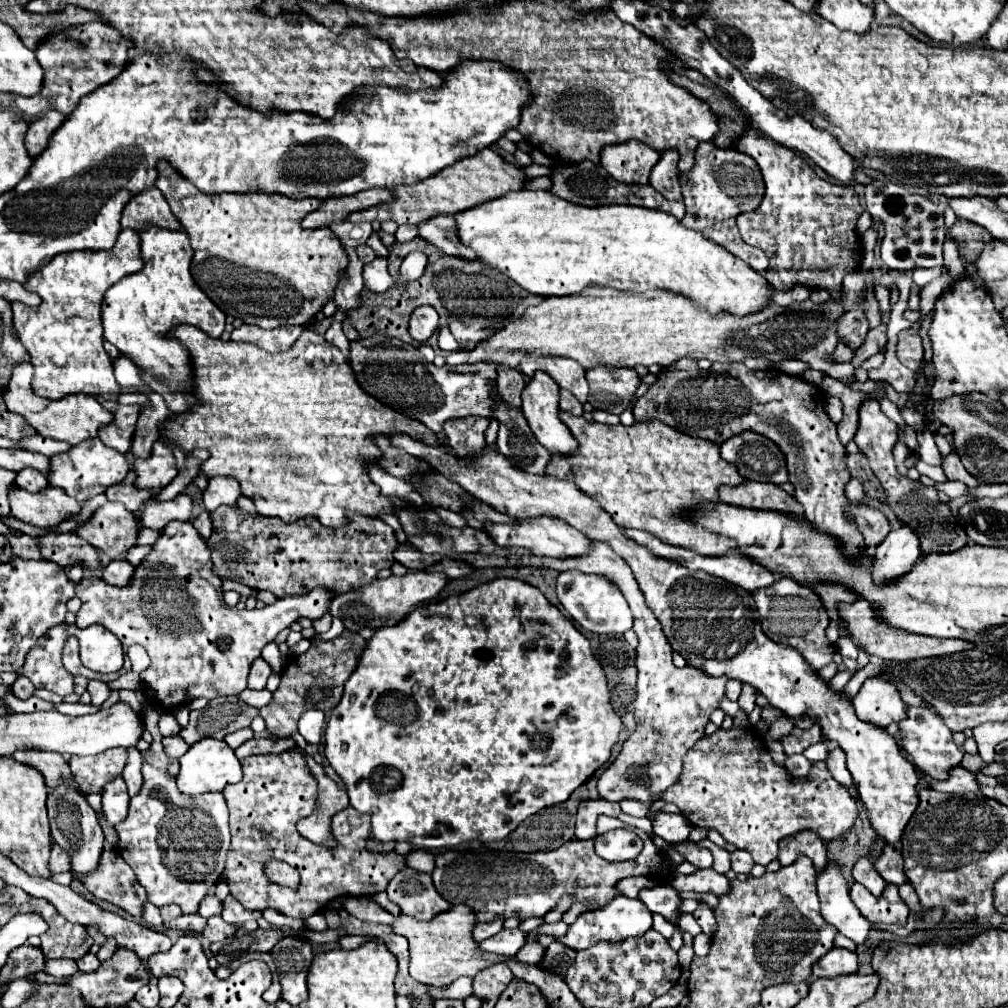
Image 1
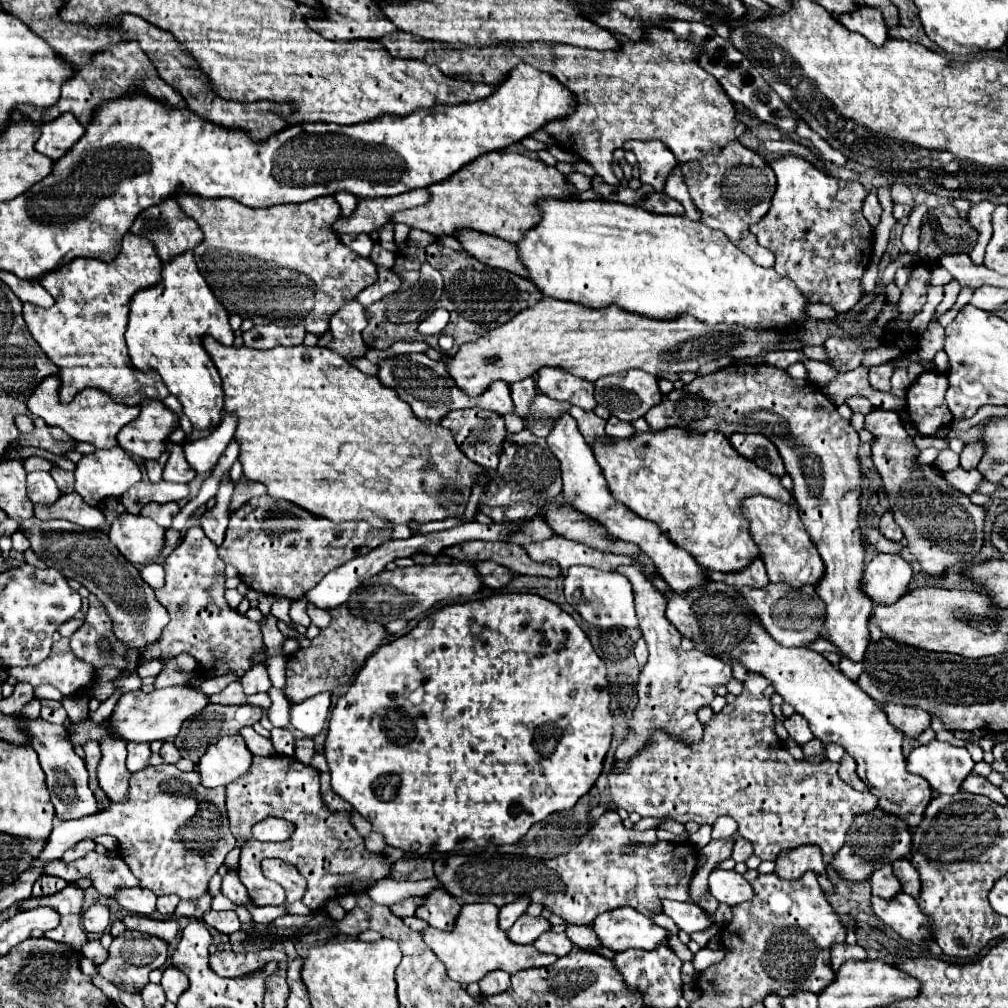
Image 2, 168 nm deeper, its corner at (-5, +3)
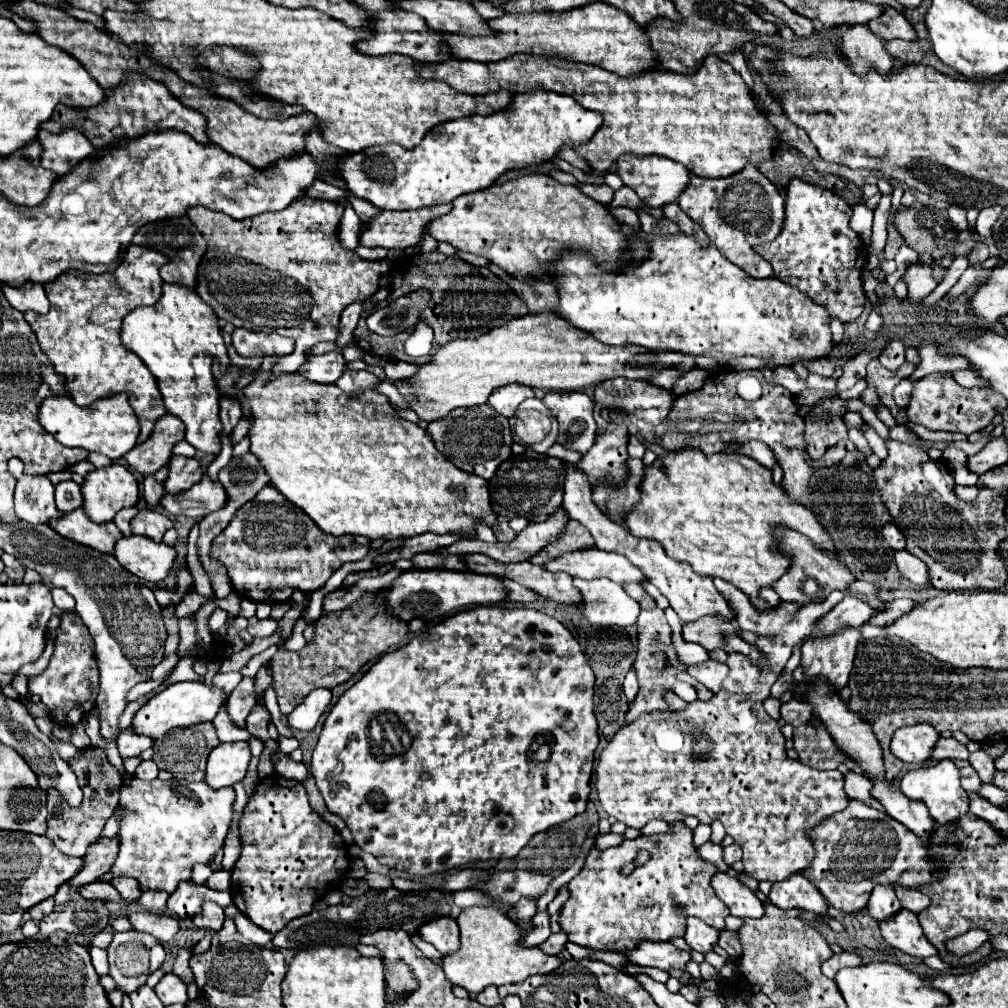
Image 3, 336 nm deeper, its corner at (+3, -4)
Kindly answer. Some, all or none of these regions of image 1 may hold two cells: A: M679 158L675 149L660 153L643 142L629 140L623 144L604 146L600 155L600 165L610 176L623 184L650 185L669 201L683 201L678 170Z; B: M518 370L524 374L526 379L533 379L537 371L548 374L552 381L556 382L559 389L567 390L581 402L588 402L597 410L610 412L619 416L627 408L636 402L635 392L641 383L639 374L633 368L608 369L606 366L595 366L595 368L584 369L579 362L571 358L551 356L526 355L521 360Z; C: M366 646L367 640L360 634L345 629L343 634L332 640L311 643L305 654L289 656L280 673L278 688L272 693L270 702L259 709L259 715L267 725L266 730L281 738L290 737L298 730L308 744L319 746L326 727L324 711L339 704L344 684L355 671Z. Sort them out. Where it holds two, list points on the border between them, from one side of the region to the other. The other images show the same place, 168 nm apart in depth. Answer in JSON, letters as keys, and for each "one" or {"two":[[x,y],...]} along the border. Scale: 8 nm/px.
{"A":{"two":[[660,153],[658,160],[650,171],[650,184]]},"B":{"two":[[586,369],[585,379],[588,385],[588,401]]},"C":{"two":[[323,711],[318,708],[307,709],[296,721],[298,729]]}}

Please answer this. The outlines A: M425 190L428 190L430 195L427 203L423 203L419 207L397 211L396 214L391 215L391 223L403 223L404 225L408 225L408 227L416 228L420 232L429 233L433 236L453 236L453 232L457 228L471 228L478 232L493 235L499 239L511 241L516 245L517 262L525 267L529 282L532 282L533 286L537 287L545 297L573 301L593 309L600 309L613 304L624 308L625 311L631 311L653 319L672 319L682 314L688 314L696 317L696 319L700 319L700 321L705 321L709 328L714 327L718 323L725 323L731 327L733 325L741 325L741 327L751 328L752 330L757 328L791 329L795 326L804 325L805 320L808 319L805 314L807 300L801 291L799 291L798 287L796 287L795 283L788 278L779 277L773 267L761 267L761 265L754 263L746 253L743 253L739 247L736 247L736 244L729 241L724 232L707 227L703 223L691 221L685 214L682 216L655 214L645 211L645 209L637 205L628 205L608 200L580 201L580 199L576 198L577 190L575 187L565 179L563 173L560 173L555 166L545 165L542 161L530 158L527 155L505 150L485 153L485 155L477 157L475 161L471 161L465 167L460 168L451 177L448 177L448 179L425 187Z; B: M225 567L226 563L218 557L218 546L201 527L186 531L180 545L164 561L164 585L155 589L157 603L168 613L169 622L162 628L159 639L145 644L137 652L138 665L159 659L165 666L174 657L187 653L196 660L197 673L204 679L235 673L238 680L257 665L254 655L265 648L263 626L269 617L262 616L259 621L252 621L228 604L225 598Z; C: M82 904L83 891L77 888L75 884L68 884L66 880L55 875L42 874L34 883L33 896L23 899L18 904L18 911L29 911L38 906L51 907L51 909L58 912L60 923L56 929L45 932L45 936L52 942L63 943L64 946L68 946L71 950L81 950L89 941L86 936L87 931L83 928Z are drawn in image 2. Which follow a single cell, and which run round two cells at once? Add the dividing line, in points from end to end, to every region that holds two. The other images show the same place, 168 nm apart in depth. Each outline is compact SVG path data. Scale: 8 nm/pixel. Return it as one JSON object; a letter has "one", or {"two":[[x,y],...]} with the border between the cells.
{"A":{"two":[[575,197],[540,198],[534,204],[539,221],[515,244]]},"B":"one","C":{"two":[[69,885],[51,894],[33,896]]}}

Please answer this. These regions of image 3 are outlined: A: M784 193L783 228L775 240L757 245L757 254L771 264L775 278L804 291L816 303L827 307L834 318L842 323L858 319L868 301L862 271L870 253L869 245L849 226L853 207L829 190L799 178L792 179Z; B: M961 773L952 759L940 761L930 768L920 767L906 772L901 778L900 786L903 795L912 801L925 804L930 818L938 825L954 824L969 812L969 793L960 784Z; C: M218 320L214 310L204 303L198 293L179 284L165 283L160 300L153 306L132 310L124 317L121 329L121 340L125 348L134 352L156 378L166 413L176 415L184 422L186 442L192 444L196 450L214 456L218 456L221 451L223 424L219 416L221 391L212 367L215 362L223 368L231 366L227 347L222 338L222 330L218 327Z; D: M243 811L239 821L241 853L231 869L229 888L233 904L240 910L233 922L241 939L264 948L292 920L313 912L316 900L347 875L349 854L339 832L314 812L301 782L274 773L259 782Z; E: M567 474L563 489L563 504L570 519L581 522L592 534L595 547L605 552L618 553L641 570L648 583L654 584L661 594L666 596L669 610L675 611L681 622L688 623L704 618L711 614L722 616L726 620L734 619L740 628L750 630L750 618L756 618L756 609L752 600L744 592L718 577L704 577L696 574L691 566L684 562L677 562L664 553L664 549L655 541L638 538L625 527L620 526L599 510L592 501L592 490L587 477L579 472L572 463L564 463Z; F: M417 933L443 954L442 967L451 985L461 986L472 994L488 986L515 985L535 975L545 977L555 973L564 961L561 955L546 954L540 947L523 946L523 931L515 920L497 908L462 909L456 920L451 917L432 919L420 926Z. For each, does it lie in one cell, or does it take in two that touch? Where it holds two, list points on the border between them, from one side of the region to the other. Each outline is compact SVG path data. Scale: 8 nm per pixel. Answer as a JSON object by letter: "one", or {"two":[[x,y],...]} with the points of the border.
{"A":"one","B":"one","C":"one","D":{"two":[[240,912],[256,925],[272,936]]},"E":{"two":[[712,578],[713,585],[734,609],[734,619]]},"F":{"two":[[455,920],[458,927],[459,949],[443,957]]}}

